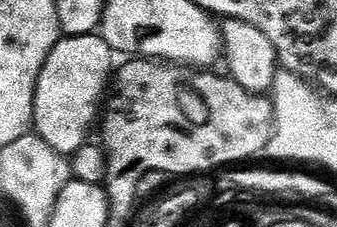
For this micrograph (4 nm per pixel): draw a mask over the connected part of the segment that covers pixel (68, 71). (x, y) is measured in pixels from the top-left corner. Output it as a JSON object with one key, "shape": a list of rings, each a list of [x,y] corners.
{"shape":[[[98,33],[86,34],[85,36],[73,36],[72,38],[63,36],[59,42],[51,50],[49,60],[45,60],[45,68],[41,68],[41,76],[37,80],[37,88],[35,89],[35,124],[34,133],[38,134],[41,140],[45,140],[45,144],[49,144],[49,148],[53,148],[57,153],[64,156],[74,156],[81,147],[88,145],[89,138],[87,133],[91,130],[91,125],[96,125],[97,119],[101,114],[101,107],[105,102],[105,95],[109,90],[109,79],[113,74],[113,66],[111,70],[111,58],[113,59],[113,51],[109,43],[105,41]]]}

